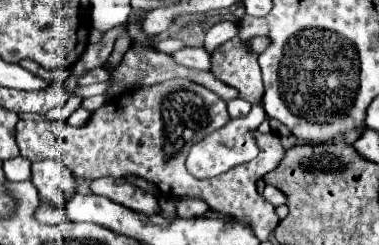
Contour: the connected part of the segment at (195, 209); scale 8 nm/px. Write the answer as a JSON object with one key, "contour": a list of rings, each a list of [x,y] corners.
{"contour":[[[179,198],[175,202],[177,202],[177,214],[181,218],[195,218],[195,216],[203,216],[207,212],[207,204],[203,200]]]}

